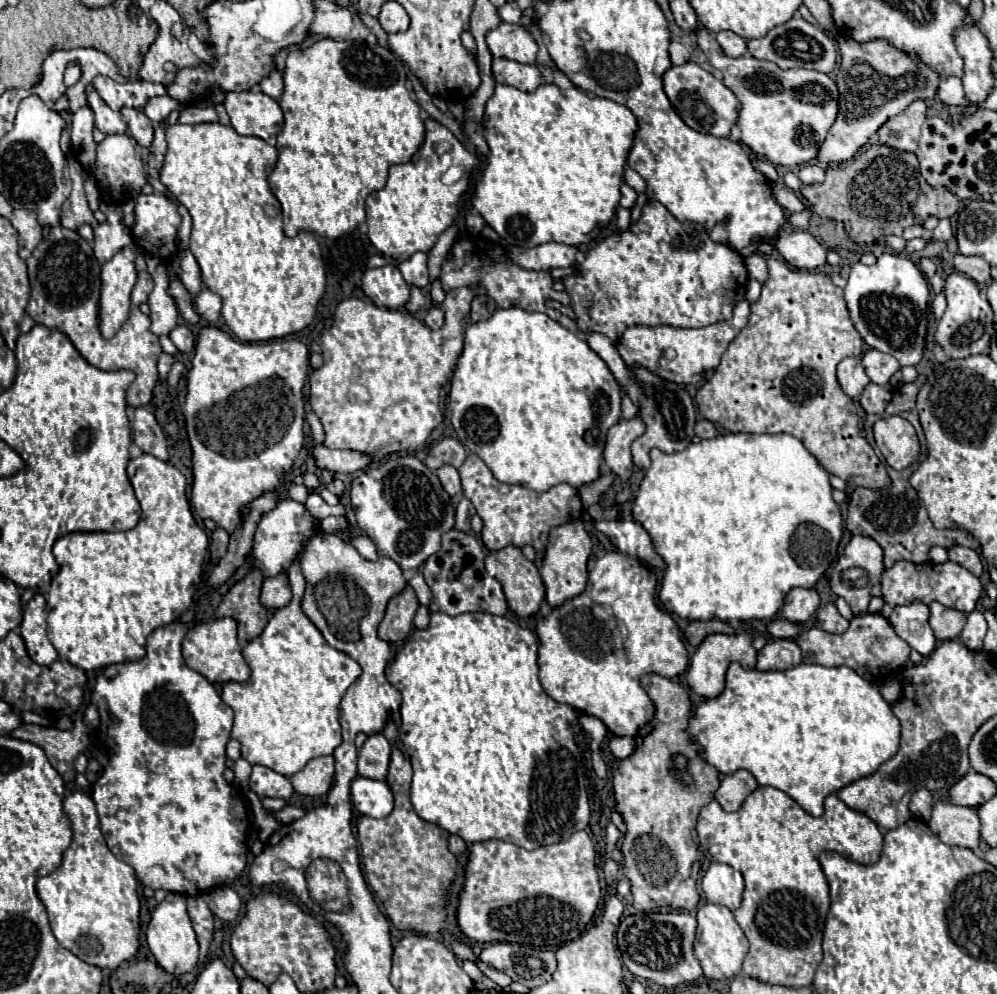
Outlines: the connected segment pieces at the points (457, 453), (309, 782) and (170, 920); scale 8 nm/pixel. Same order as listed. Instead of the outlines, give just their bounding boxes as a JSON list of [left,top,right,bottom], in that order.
[[426,438,466,470],[290,756,334,796],[146,894,198,976]]

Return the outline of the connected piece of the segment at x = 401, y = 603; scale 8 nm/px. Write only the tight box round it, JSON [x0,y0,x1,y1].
[378,588,418,642]

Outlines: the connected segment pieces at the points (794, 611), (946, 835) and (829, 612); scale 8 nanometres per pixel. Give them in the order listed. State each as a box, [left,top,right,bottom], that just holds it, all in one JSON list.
[[780,588,820,624],[928,802,980,850],[814,602,848,634]]

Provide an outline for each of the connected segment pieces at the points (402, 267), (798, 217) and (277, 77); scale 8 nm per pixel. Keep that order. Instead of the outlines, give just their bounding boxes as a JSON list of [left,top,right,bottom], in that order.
[[398,252,430,288],[790,206,812,228],[260,70,284,100]]

